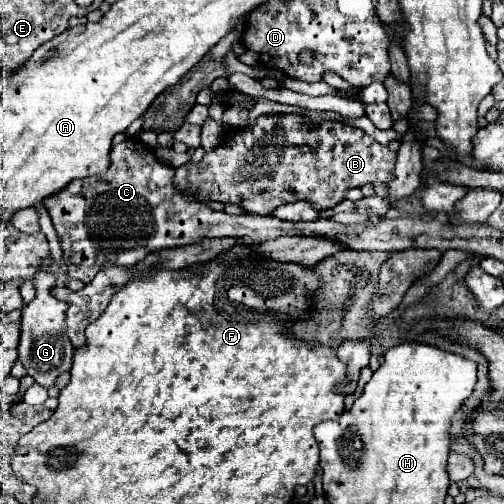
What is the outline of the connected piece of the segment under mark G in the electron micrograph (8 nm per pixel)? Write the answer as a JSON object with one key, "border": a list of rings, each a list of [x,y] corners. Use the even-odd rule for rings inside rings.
{"border":[[[38,271],[32,277],[32,285],[36,289],[36,297],[22,307],[22,327],[20,327],[20,345],[18,357],[28,371],[28,375],[42,387],[52,387],[56,377],[62,371],[70,371],[74,347],[70,339],[66,339],[66,303],[54,299],[50,295],[50,287],[54,287],[54,273]]]}

